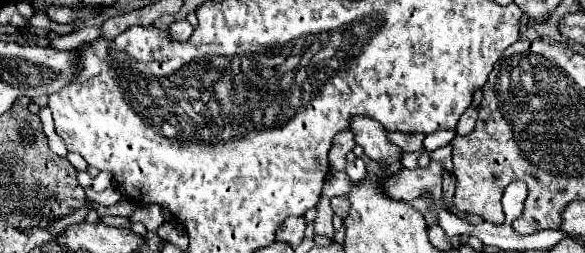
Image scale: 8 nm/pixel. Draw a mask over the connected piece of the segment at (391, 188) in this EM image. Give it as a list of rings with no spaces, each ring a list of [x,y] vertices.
[[[430,161],[428,167],[418,167],[414,171],[402,169],[400,173],[394,173],[384,183],[384,191],[394,199],[414,201],[422,193],[430,193],[434,199],[447,207],[442,192],[442,171],[444,167],[436,161]]]

